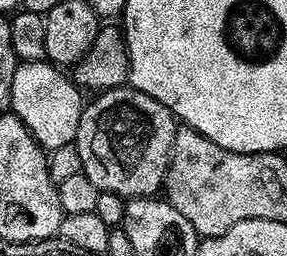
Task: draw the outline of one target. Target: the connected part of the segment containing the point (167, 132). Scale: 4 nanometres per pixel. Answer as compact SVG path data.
M131 85L119 86L117 90L106 90L95 95L82 112L74 151L80 157L79 169L105 195L117 194L120 200L130 198L150 198L161 193L160 185L170 174L172 148L177 142L178 119L158 100L146 96L141 90L133 90Z

